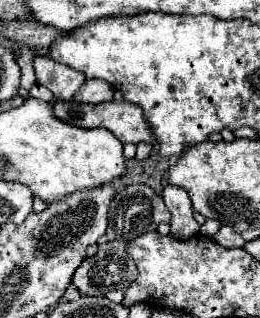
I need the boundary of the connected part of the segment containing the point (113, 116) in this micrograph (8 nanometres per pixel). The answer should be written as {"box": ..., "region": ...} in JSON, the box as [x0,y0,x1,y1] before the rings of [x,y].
{"box":[52,101,154,145],"region":[[[56,101],[56,103],[52,103],[52,111],[60,121],[70,123],[74,127],[84,127],[84,129],[104,127],[104,129],[112,131],[122,143],[134,143],[136,145],[140,141],[146,141],[146,143],[154,145],[152,135],[148,133],[148,125],[144,123],[142,109],[128,103],[128,101],[106,101],[100,105],[86,105],[86,103],[78,103],[78,101]]]}

